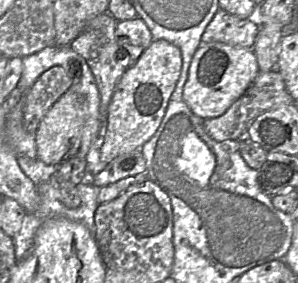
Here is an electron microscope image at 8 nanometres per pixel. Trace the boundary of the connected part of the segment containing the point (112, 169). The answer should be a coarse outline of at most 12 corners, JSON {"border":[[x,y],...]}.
{"border":[[141,149],[114,158],[91,184],[101,188],[145,172]]}

